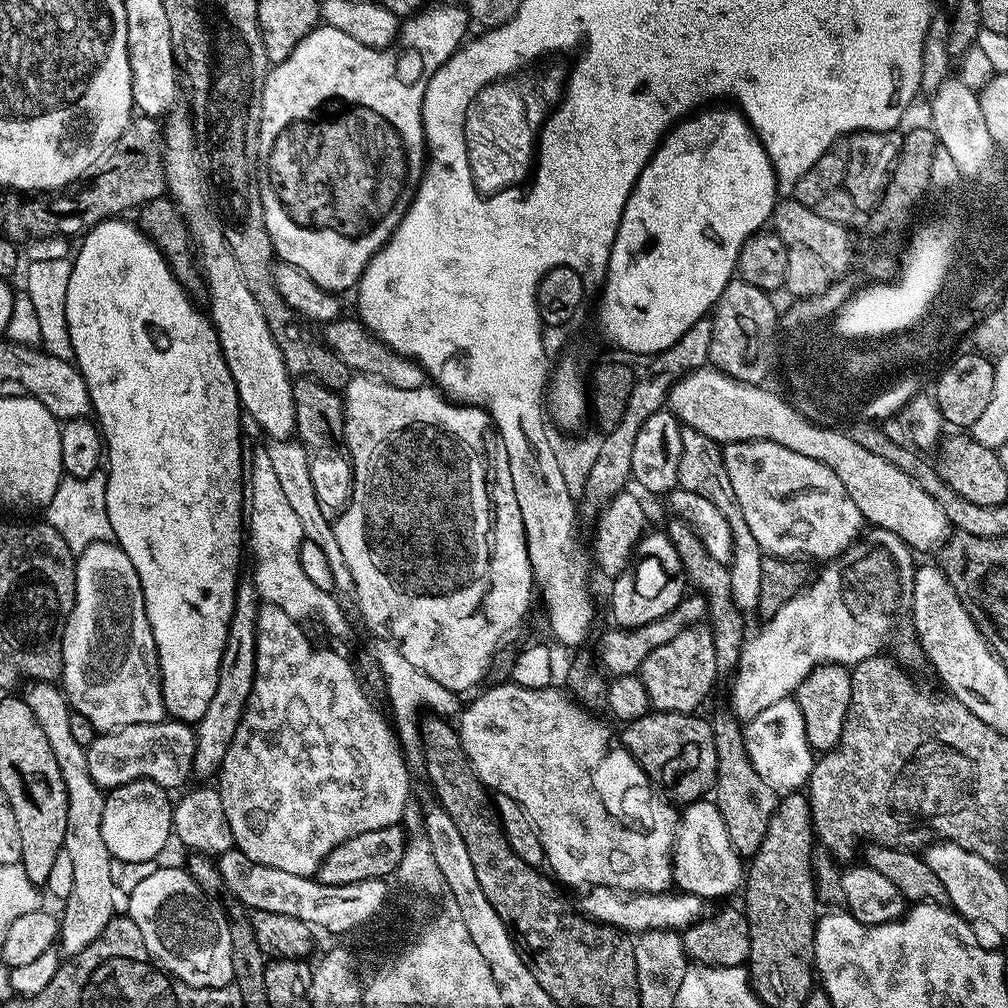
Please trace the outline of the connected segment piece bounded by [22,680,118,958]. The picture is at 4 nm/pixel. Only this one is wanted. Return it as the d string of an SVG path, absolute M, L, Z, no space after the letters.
M33 680L25 683L23 688L22 699L26 706L30 706L34 718L38 718L38 726L42 726L42 734L46 734L50 750L54 750L58 770L62 770L62 782L66 782L68 813L63 852L70 854L70 862L74 862L74 886L67 900L63 901L64 913L58 916L58 948L65 957L74 958L94 938L98 938L98 934L102 934L117 911L114 859L102 840L102 812L106 796L90 778L90 770L86 766L86 748L73 739L69 727L73 711L67 696L55 683L47 680Z

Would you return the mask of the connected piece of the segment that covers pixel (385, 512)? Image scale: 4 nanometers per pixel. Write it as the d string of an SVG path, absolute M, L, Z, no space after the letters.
M353 375L352 381L345 386L342 393L344 397L344 437L348 443L348 453L352 456L352 473L356 481L352 487L352 500L348 503L348 508L334 522L336 537L338 538L338 547L342 549L342 554L346 558L346 566L350 566L350 574L354 578L354 597L360 603L360 616L364 619L364 624L373 632L372 636L386 640L397 648L398 652L403 655L411 663L416 666L422 673L428 674L430 678L444 686L448 691L454 691L459 694L465 694L479 682L483 676L489 675L493 657L495 657L498 649L501 647L500 639L507 634L511 628L516 628L524 620L524 615L528 612L532 600L534 604L534 581L532 579L532 567L530 566L530 558L528 557L528 543L526 542L526 534L522 526L522 510L518 510L516 499L514 498L514 482L510 478L510 466L508 465L508 448L502 442L500 431L496 429L496 424L492 420L492 415L484 411L482 408L473 408L466 404L457 404L448 399L443 392L432 386L425 386L414 390L395 389L388 383L381 383L377 379L373 379L368 375Z

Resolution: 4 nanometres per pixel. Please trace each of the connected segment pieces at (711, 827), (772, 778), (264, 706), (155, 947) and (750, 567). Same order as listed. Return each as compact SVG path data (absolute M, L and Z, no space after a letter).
M701 798L683 807L680 822L673 837L673 883L684 892L707 900L736 893L743 887L746 866L743 857L734 850L726 831L726 824L715 801Z
M789 698L766 706L762 714L743 725L744 749L758 774L780 794L792 794L803 789L812 773L814 753L806 738L806 722L795 699Z
M261 603L256 610L256 673L254 674L254 686L250 690L250 698L244 707L242 718L238 722L238 730L234 734L234 742L230 742L230 750L226 750L226 758L220 763L220 771L218 773L218 791L222 798L222 810L226 810L226 822L230 822L230 834L234 834L234 845L239 848L242 854L246 854L246 858L250 858L254 862L258 862L262 866L274 866L274 870L286 870L286 874L298 874L299 876L315 877L319 868L323 864L323 860L335 847L340 846L346 842L347 839L354 838L355 835L365 834L366 831L382 830L383 827L390 827L392 825L399 825L403 818L404 808L410 803L408 797L408 774L410 774L410 767L405 760L405 755L400 744L397 741L397 735L394 731L393 725L390 723L389 717L384 716L376 709L374 701L368 697L366 689L360 685L360 680L356 677L356 672L352 669L352 664L340 652L335 652L332 648L315 648L307 634L303 632L301 621L294 619L286 614L285 610L280 610L278 606L270 603Z
M159 866L126 896L126 914L142 930L142 942L165 972L195 988L221 988L233 983L230 926L224 911L200 889L183 867Z
M681 427L682 459L678 462L679 487L685 492L702 494L706 502L714 502L718 510L722 510L722 518L730 526L732 535L732 554L730 557L730 590L734 602L740 607L741 613L755 613L758 609L758 590L762 590L762 562L765 553L760 551L758 538L750 534L750 526L742 515L742 506L734 498L734 486L730 486L730 477L724 469L724 454L721 445L714 443L706 434L698 434L698 430Z

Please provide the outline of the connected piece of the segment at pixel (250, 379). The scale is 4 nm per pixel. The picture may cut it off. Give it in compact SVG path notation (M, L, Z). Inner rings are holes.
M173 110L168 113L162 124L162 147L164 149L164 182L167 195L180 209L188 224L188 234L194 245L194 255L204 273L207 303L212 303L210 319L220 339L220 352L224 355L226 366L234 378L234 386L238 390L241 409L266 432L272 440L287 440L296 431L296 410L292 397L293 377L286 370L286 362L282 358L282 350L274 342L274 334L270 334L270 326L254 298L250 294L250 286L246 286L244 275L236 267L236 259L224 237L219 219L211 207L206 195L206 180L202 175L200 162L196 154L196 134L192 131L192 121L187 111Z

